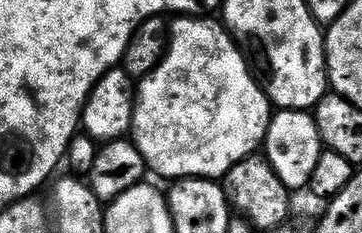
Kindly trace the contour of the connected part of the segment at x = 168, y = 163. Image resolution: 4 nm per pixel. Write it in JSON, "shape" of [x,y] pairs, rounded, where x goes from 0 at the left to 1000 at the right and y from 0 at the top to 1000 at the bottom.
{"shape":[[[586,77],[478,82],[450,266],[381,361],[362,597],[392,661],[401,708],[442,755],[467,755],[475,781],[506,773],[511,755],[605,777],[635,725],[657,712],[657,695],[710,665],[727,639],[757,494],[757,451],[702,322],[688,245],[641,167],[638,137],[616,99],[597,90],[594,103],[575,82]]]}

